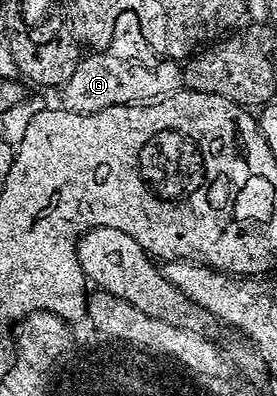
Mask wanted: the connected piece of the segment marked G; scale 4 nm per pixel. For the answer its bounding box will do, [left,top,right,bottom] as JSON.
[60,50,183,114]

